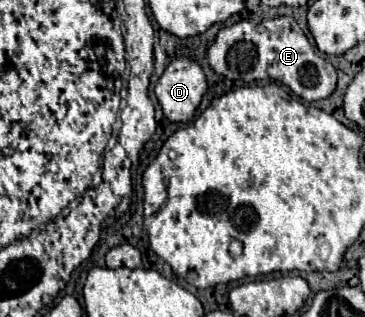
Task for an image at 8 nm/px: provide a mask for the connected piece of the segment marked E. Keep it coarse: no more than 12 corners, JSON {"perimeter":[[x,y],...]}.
{"perimeter":[[292,17],[222,27],[208,63],[232,81],[276,79],[304,101],[336,69]]}

